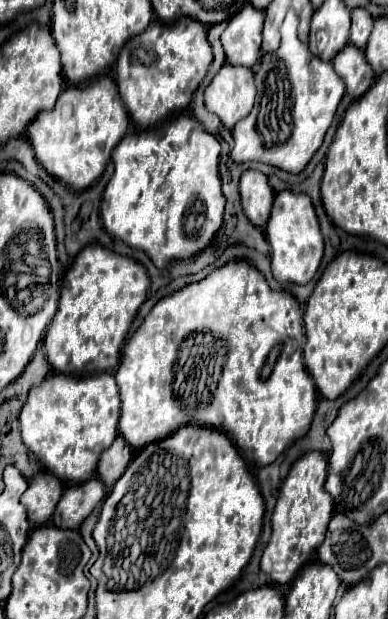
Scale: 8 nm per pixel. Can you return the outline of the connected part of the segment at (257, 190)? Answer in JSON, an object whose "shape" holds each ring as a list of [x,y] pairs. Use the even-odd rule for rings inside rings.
{"shape":[[[248,169],[240,181],[240,195],[244,213],[250,219],[250,223],[264,229],[274,203],[274,191],[268,185],[268,177],[260,171]]]}

